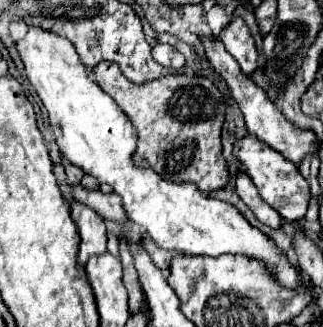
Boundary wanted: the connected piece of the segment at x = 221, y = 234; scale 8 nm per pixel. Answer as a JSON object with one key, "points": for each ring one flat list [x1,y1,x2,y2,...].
{"points":[[31,27,29,33,17,41,17,51,25,63,27,79,49,113,49,125,63,157,97,177,99,183,111,185,123,199,127,217,145,227,159,247,185,255,217,257,231,253,261,259,283,287,297,287,301,279,297,267,293,267,287,255,283,255,267,235,261,235,259,229,251,227,233,205,203,195,193,183,165,181,153,169,137,167,133,163,137,131,131,119,93,81,69,39,43,31,41,27]]}

